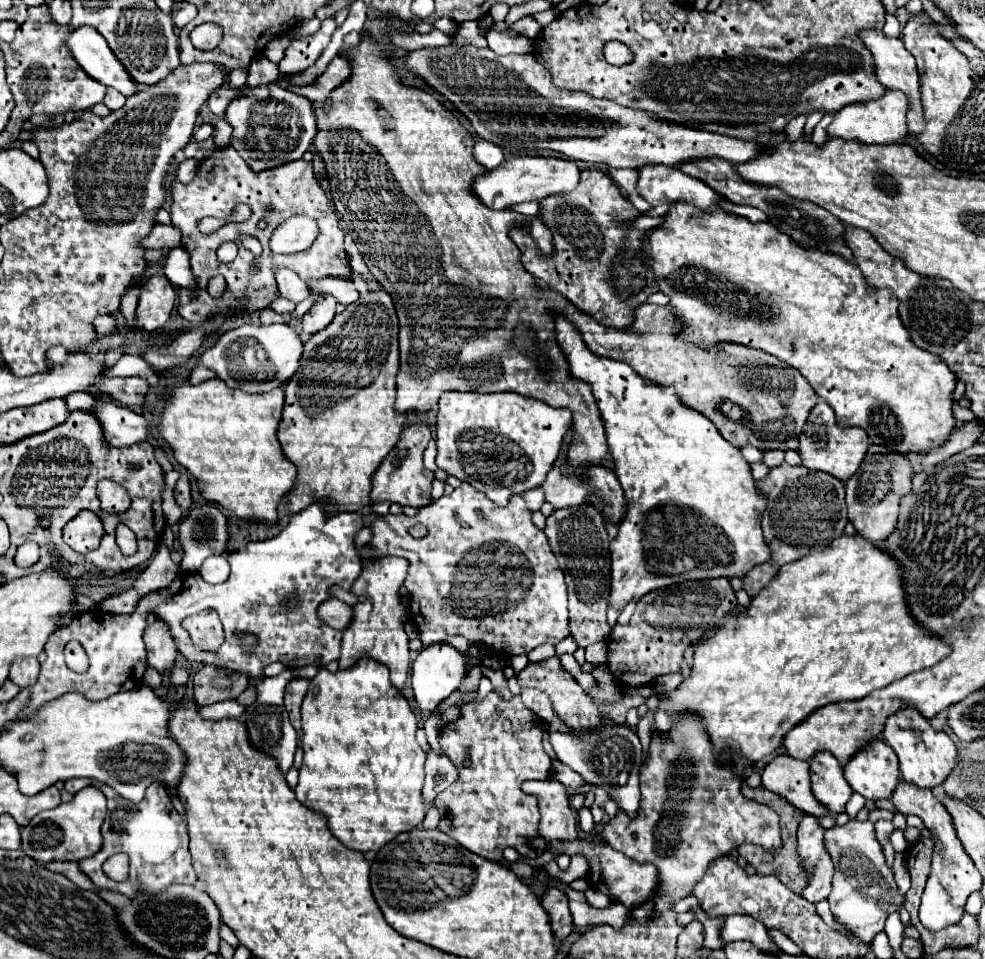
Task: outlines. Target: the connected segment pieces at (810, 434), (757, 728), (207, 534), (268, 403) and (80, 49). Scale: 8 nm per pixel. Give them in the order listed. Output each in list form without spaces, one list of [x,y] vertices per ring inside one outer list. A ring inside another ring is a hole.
[[[818,401],[814,409],[810,411],[806,425],[800,433],[798,451],[802,455],[804,467],[814,469],[814,471],[824,471],[824,473],[838,477],[840,481],[846,481],[850,479],[850,475],[858,471],[860,461],[864,459],[868,451],[868,435],[866,431],[862,431],[862,427],[844,427],[844,429],[838,427],[832,407],[826,401]]]
[[[854,533],[854,535],[840,535],[838,539],[834,539],[830,545],[826,545],[822,551],[814,551],[810,555],[806,555],[806,559],[798,559],[794,563],[788,563],[786,567],[780,567],[778,575],[772,579],[772,583],[768,587],[764,587],[750,603],[750,607],[738,615],[728,619],[722,627],[718,627],[718,631],[714,631],[714,635],[708,635],[708,639],[702,639],[696,649],[694,649],[694,669],[690,673],[690,679],[684,679],[676,691],[668,693],[668,697],[674,701],[672,711],[668,711],[670,719],[676,719],[682,711],[690,709],[696,711],[698,715],[704,717],[706,723],[706,731],[710,733],[712,745],[716,747],[716,751],[724,751],[726,747],[734,749],[734,751],[742,751],[742,755],[750,761],[760,761],[762,757],[770,755],[780,743],[782,737],[802,719],[806,719],[812,711],[816,711],[818,707],[824,707],[828,703],[838,703],[838,701],[856,701],[862,699],[866,695],[870,695],[874,689],[882,689],[888,687],[890,683],[926,669],[930,665],[936,665],[938,661],[942,661],[944,657],[948,657],[952,651],[952,647],[938,635],[932,635],[922,623],[918,623],[918,619],[910,613],[910,607],[906,603],[906,579],[904,579],[904,565],[900,559],[896,559],[892,553],[882,549],[880,541],[870,541],[864,539],[862,535]]]
[[[212,503],[192,507],[184,513],[184,519],[178,523],[178,541],[182,545],[182,571],[198,571],[202,561],[212,555],[228,555],[228,519]]]
[[[208,379],[200,385],[190,385],[190,383],[184,383],[184,385],[176,385],[174,391],[170,393],[170,401],[162,413],[162,423],[158,425],[160,429],[160,435],[166,439],[166,443],[174,449],[174,457],[178,463],[182,463],[198,481],[198,487],[200,487],[200,493],[206,501],[214,501],[218,505],[222,505],[224,509],[228,511],[234,511],[240,519],[244,521],[250,521],[250,519],[258,519],[260,523],[264,525],[274,525],[278,523],[278,505],[280,505],[280,499],[282,495],[286,495],[294,481],[296,481],[296,467],[290,459],[286,459],[286,455],[282,453],[282,447],[280,447],[280,441],[276,437],[278,433],[278,423],[282,419],[282,411],[284,411],[284,389],[282,387],[276,387],[272,391],[266,391],[266,393],[244,393],[242,389],[230,389],[226,387],[226,383],[222,383],[220,379]]]
[[[78,27],[72,31],[68,47],[78,65],[94,79],[102,81],[108,87],[114,87],[124,97],[138,93],[140,83],[132,79],[126,67],[110,51],[106,39],[94,27]]]

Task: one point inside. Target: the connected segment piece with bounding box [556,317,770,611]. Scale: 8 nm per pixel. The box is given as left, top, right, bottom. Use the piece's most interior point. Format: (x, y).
(693, 511)

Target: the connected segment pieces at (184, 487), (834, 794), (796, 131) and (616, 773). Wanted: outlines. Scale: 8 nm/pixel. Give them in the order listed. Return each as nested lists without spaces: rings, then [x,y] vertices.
[[[182,473],[180,479],[178,479],[178,485],[174,489],[174,499],[176,503],[180,505],[180,509],[190,509],[192,505],[192,495],[190,495],[190,481],[188,481],[188,475]]]
[[[818,751],[814,759],[810,759],[810,777],[812,777],[812,793],[820,803],[826,803],[830,811],[844,811],[846,801],[852,795],[848,787],[842,767],[830,751]]]
[[[800,113],[800,115],[796,115],[796,117],[786,125],[786,129],[784,129],[784,131],[790,131],[792,139],[798,139],[798,135],[802,135],[802,133],[804,133],[806,117],[808,117],[808,113]]]
[[[608,723],[600,727],[600,731],[580,731],[580,735],[574,739],[566,733],[550,731],[550,743],[558,755],[558,759],[582,775],[584,781],[592,785],[602,785],[610,791],[612,799],[618,803],[618,807],[626,807],[628,815],[634,815],[638,811],[640,795],[638,795],[638,767],[642,765],[642,745],[638,735],[624,727]]]

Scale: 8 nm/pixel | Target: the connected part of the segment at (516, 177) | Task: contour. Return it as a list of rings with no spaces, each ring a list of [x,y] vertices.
[[[520,155],[520,157],[504,161],[490,173],[476,179],[474,193],[478,195],[478,199],[482,199],[482,203],[490,205],[492,209],[508,209],[508,207],[524,203],[524,201],[542,201],[550,195],[568,193],[568,191],[576,189],[578,181],[580,181],[580,169],[570,159]]]

